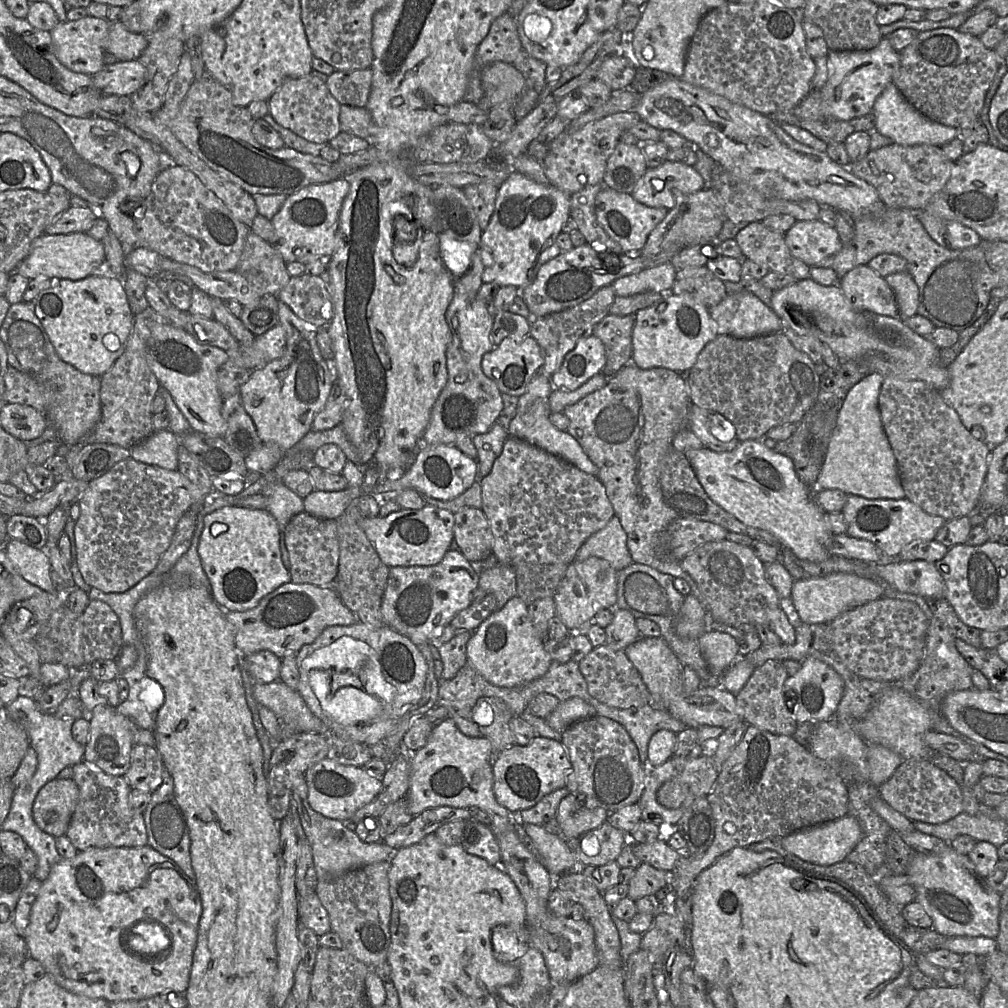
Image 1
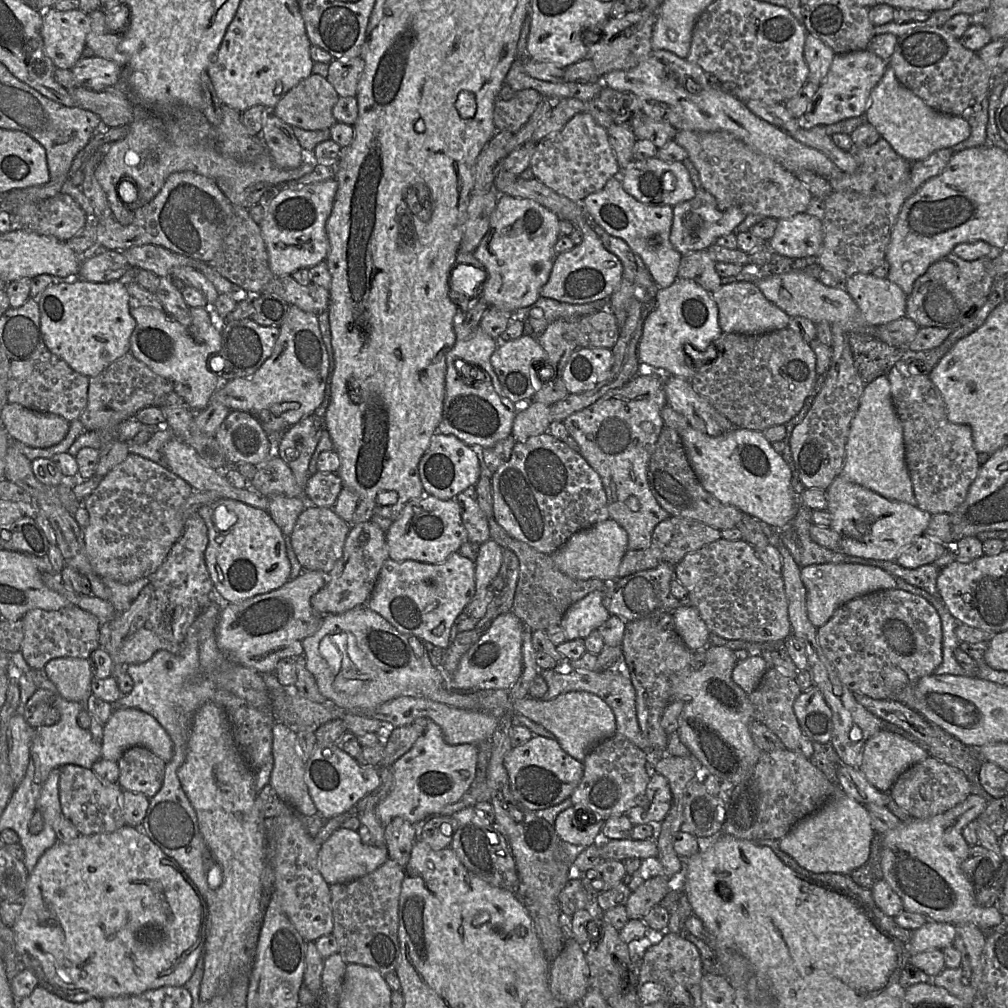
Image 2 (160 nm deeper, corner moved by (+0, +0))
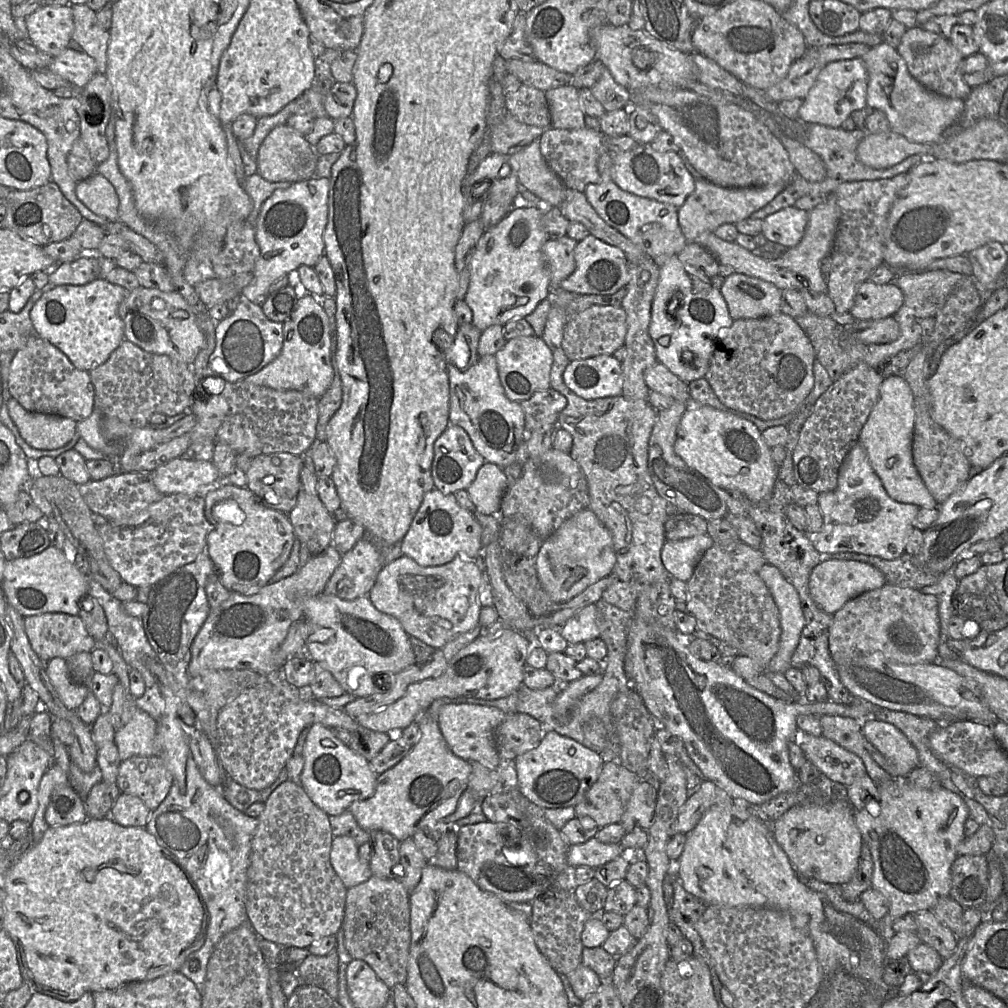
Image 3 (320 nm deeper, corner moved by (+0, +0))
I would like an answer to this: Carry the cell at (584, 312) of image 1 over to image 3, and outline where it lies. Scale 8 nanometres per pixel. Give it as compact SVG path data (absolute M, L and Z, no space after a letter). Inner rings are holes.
M553 388L535 392L529 399L520 402L524 412L525 424L528 431L540 429L544 426L558 426L558 418L567 405L564 395Z

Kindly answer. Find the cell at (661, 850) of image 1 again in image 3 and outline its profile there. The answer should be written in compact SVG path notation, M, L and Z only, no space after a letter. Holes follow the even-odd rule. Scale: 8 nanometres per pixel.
M594 837L584 843L570 845L567 861L574 867L588 865L596 868L621 856L624 851L619 843L604 843Z

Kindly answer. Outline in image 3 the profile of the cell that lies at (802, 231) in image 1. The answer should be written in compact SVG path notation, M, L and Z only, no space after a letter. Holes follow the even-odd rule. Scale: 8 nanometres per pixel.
M789 206L767 216L762 232L767 240L792 248L801 241L808 222L808 211Z

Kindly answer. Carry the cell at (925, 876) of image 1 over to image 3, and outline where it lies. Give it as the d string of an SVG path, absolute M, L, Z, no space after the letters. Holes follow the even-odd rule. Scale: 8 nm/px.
M891 778L876 786L880 794L879 814L873 816L864 808L854 811L854 819L864 842L868 843L874 863L871 888L882 893L890 903L888 914L876 926L888 941L895 934L893 924L896 920L908 913L932 910L939 899L950 895L951 867L958 857L959 844L966 838L964 825L970 813L962 797L944 787L918 789L911 786L906 778Z

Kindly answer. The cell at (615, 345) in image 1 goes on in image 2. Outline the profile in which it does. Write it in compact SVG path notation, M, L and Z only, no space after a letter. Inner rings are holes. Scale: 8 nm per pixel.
M600 310L581 318L579 347L612 349L619 338L619 326L615 314Z

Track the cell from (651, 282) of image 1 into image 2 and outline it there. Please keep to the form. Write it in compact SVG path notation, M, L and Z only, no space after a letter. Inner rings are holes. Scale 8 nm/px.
M619 176L611 177L601 190L588 195L582 205L596 224L610 235L623 239L642 258L658 288L667 288L674 283L683 255L670 241L672 206L650 206L638 201L624 190Z

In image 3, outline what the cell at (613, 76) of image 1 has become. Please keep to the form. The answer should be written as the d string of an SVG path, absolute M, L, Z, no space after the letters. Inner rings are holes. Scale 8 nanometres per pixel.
M520 59L506 61L509 73L512 73L523 83L544 92L556 87L569 85L572 75L558 71L537 60L527 62Z

